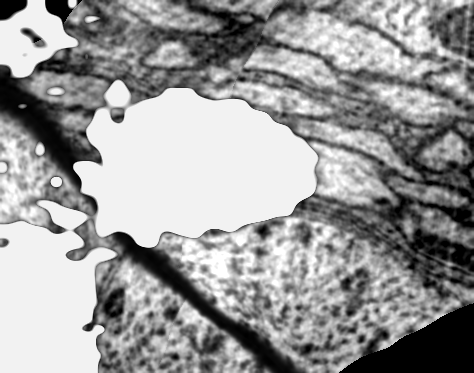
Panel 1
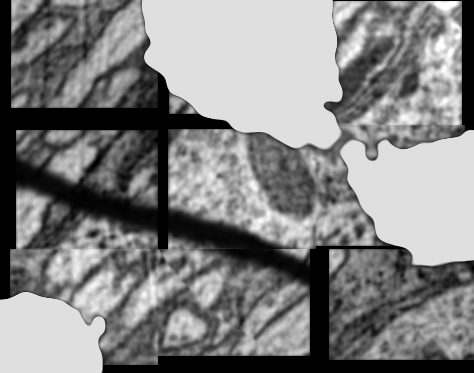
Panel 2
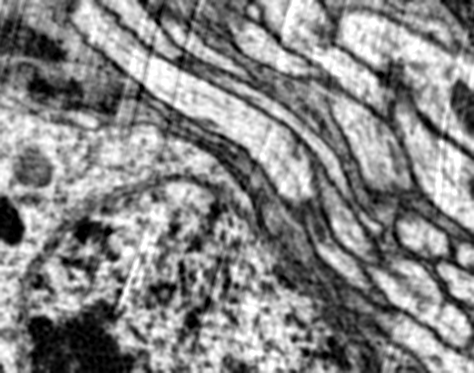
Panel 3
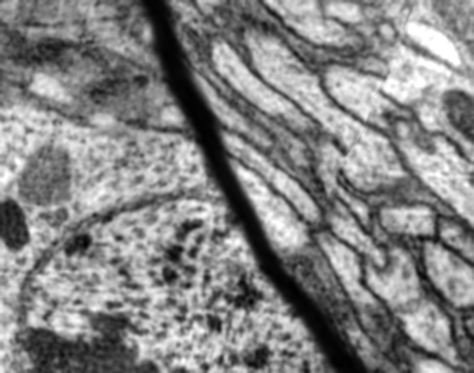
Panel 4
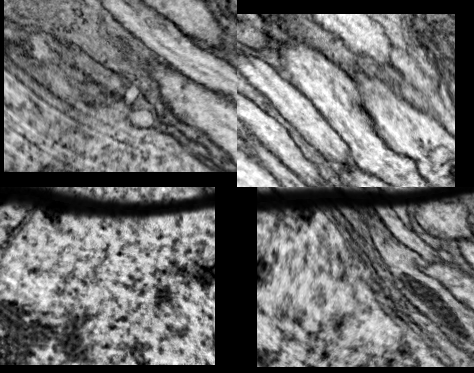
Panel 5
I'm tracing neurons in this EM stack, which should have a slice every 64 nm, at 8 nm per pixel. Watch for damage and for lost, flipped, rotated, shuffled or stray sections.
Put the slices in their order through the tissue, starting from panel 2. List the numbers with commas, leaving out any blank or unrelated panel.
2, 1, 5, 4, 3

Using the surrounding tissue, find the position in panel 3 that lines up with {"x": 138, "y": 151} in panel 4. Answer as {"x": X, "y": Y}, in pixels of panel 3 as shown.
{"x": 109, "y": 136}

